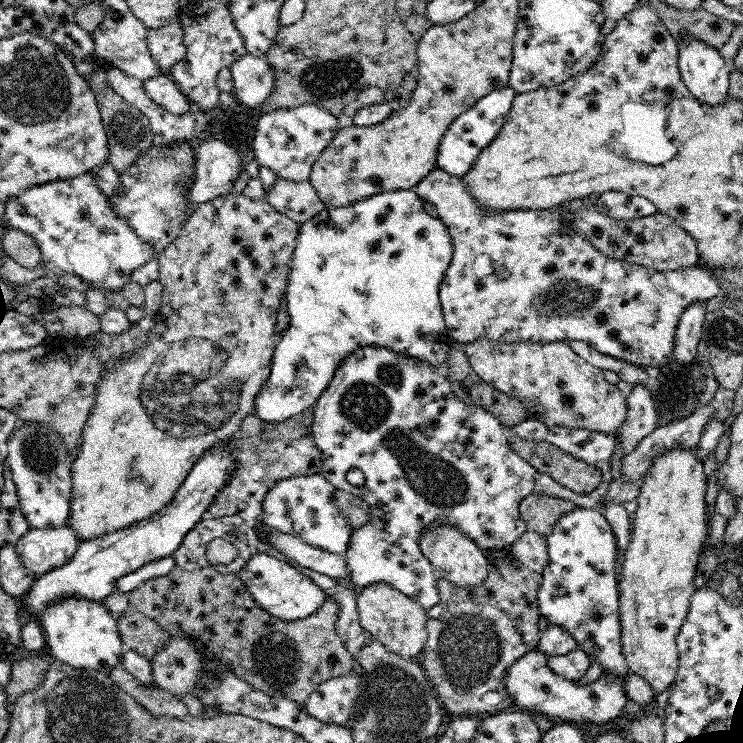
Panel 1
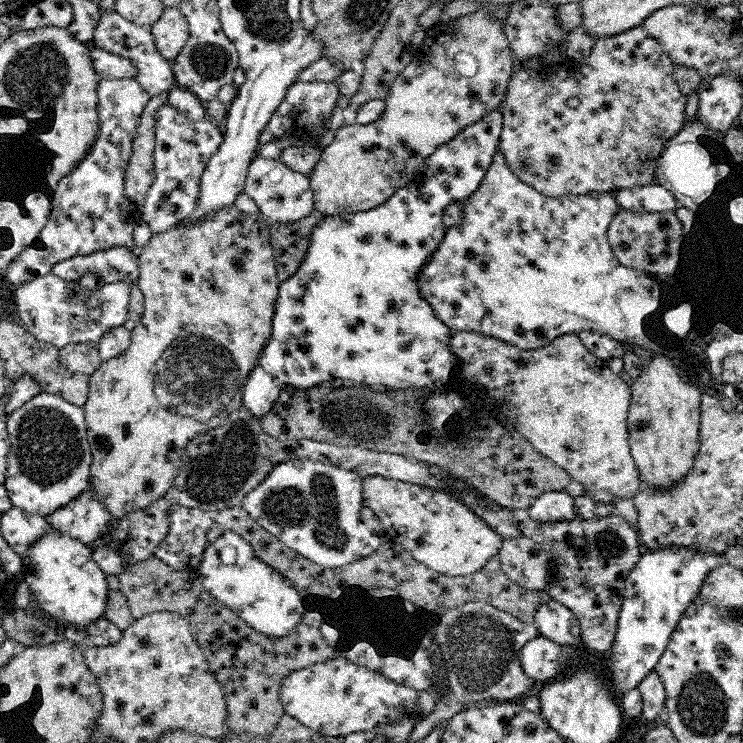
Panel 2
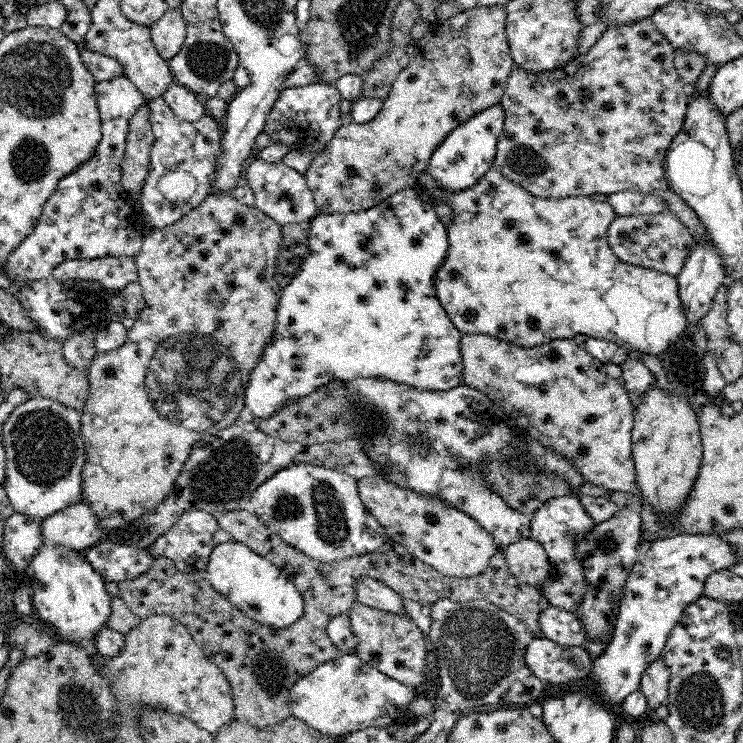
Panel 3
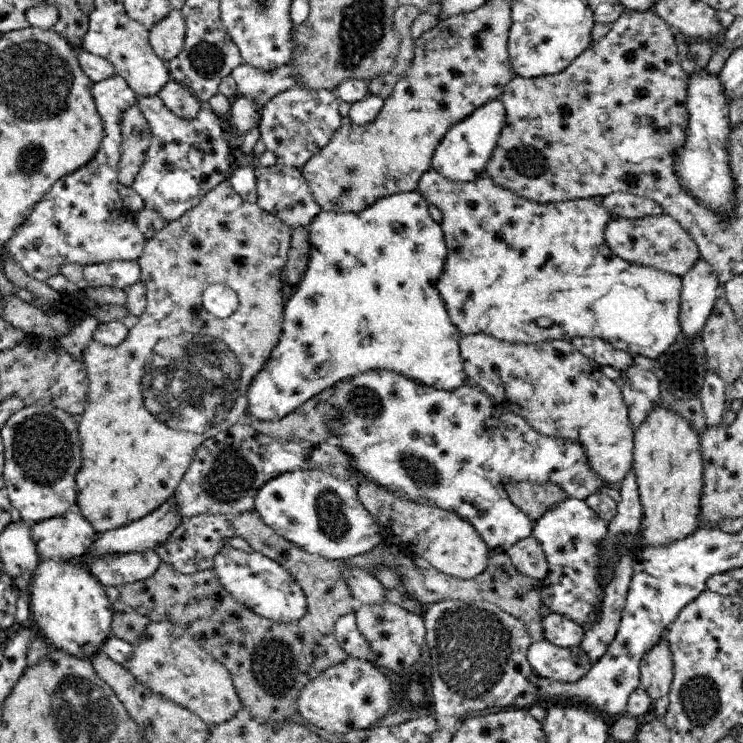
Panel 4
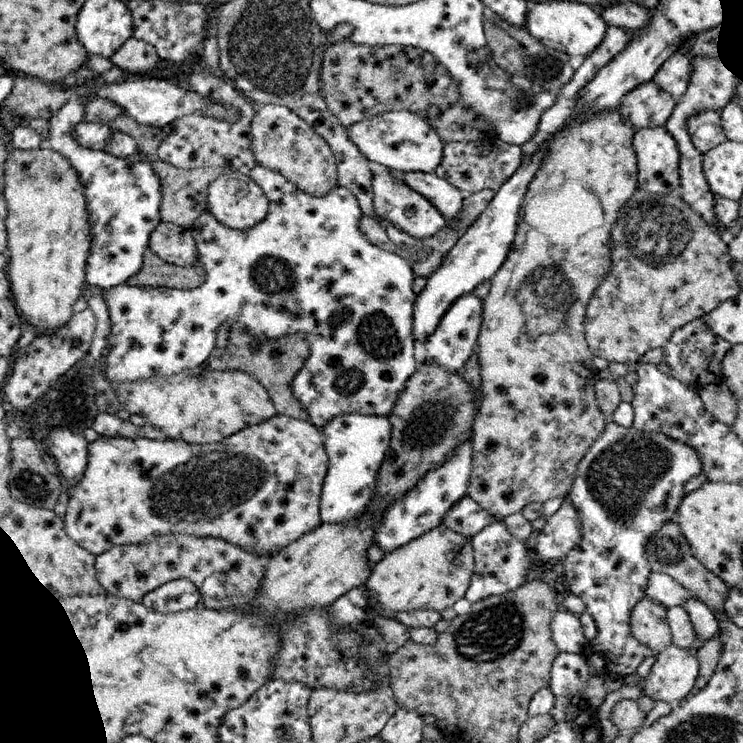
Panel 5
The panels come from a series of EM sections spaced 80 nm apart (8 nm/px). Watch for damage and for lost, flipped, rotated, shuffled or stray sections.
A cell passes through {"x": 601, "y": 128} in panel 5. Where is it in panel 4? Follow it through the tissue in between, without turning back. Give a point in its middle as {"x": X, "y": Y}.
{"x": 181, "y": 377}

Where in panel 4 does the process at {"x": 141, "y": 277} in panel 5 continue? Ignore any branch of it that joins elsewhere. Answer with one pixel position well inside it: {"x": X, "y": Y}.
{"x": 534, "y": 499}

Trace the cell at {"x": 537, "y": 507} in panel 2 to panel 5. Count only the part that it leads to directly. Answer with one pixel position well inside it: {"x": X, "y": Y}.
{"x": 122, "y": 196}

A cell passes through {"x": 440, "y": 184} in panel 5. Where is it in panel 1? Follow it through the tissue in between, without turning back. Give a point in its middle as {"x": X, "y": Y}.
{"x": 310, "y": 557}

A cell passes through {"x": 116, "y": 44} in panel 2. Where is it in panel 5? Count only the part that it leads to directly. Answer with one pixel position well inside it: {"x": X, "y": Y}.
{"x": 682, "y": 635}

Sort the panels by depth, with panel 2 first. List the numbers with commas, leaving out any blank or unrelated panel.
2, 3, 4, 1, 5

